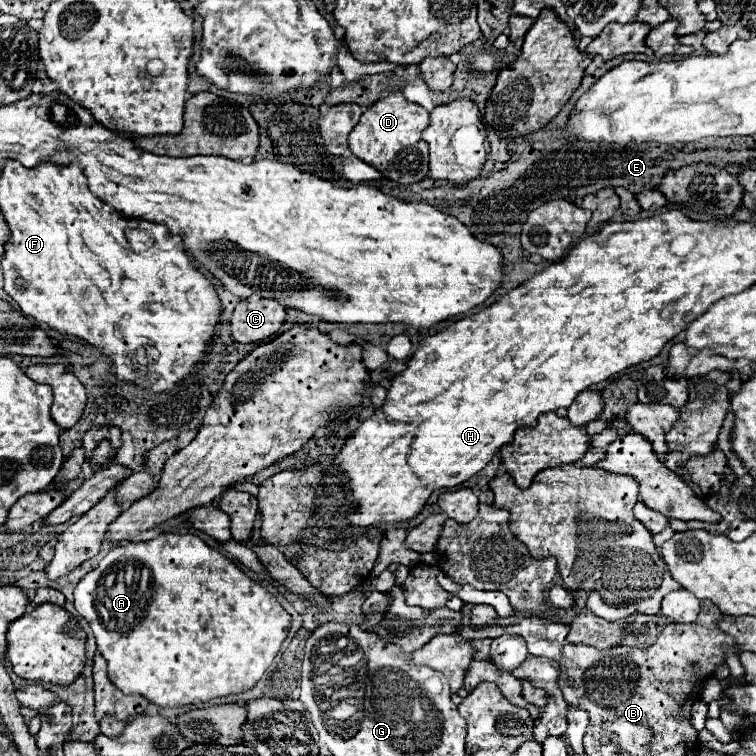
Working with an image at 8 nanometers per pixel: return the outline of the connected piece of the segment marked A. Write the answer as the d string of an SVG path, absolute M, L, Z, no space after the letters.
M163 532L153 540L147 542L129 542L115 546L95 570L91 570L75 588L75 610L89 622L95 640L97 640L97 650L101 656L107 660L107 674L109 680L123 692L127 694L141 694L149 702L159 704L163 708L173 708L173 706L183 706L183 704L201 704L211 698L221 698L227 694L237 694L241 690L247 690L259 682L263 672L271 666L273 658L277 656L281 642L285 640L289 626L291 626L291 616L283 610L283 606L277 602L277 598L267 592L267 588L257 584L257 590L253 590L253 580L241 572L229 558L225 558L221 552L215 548L209 548L199 536L195 534L173 534L173 532Z

